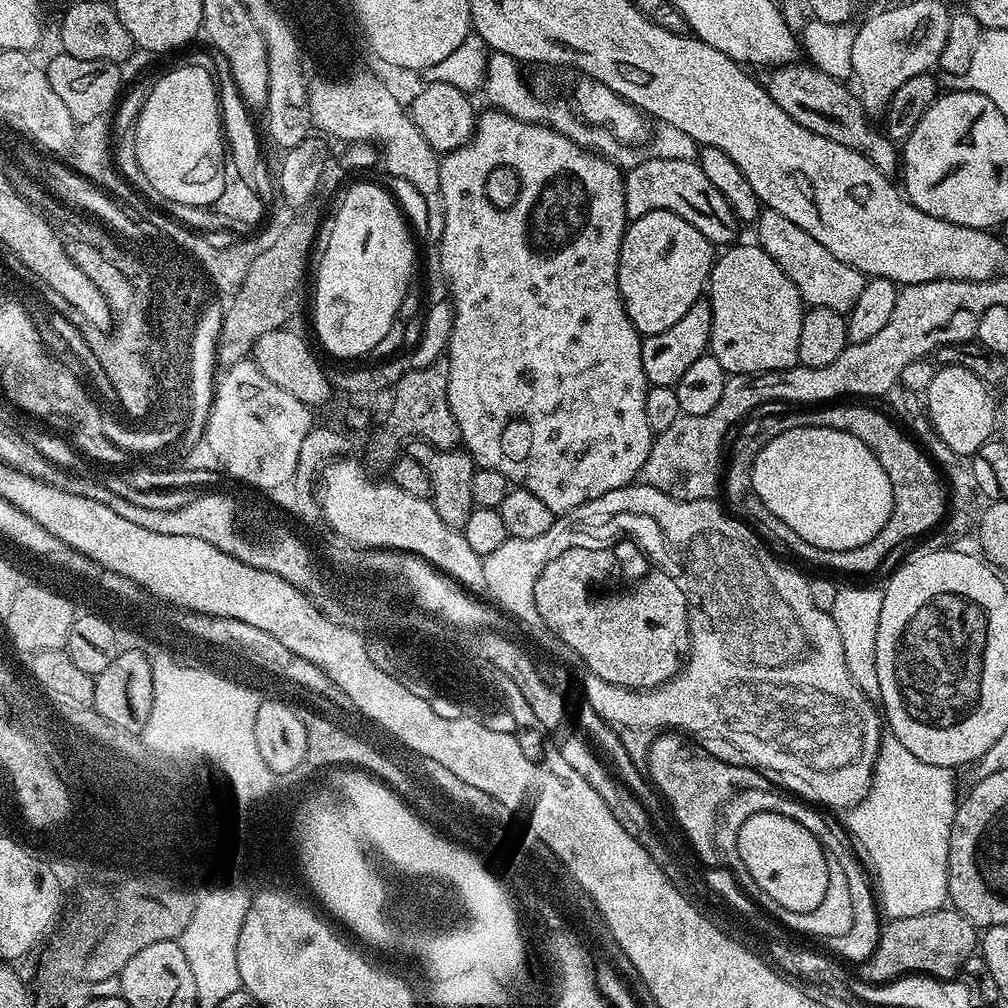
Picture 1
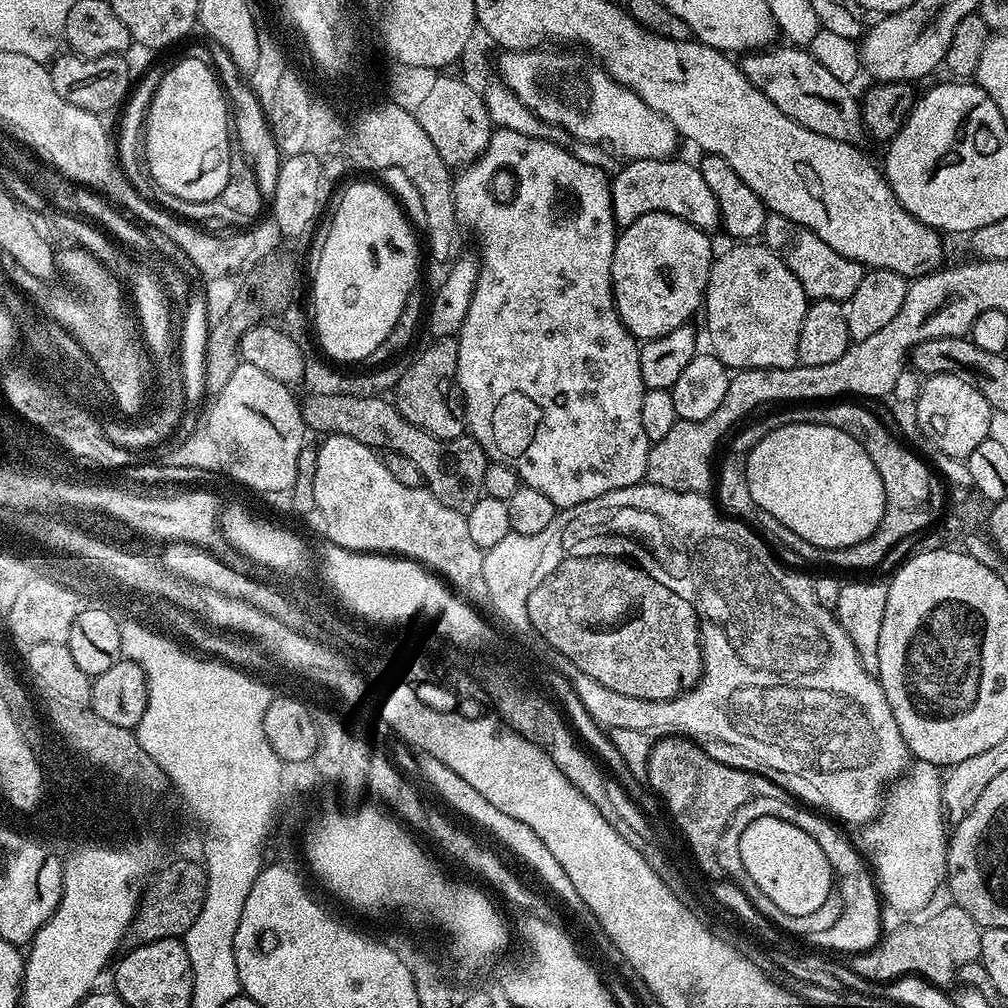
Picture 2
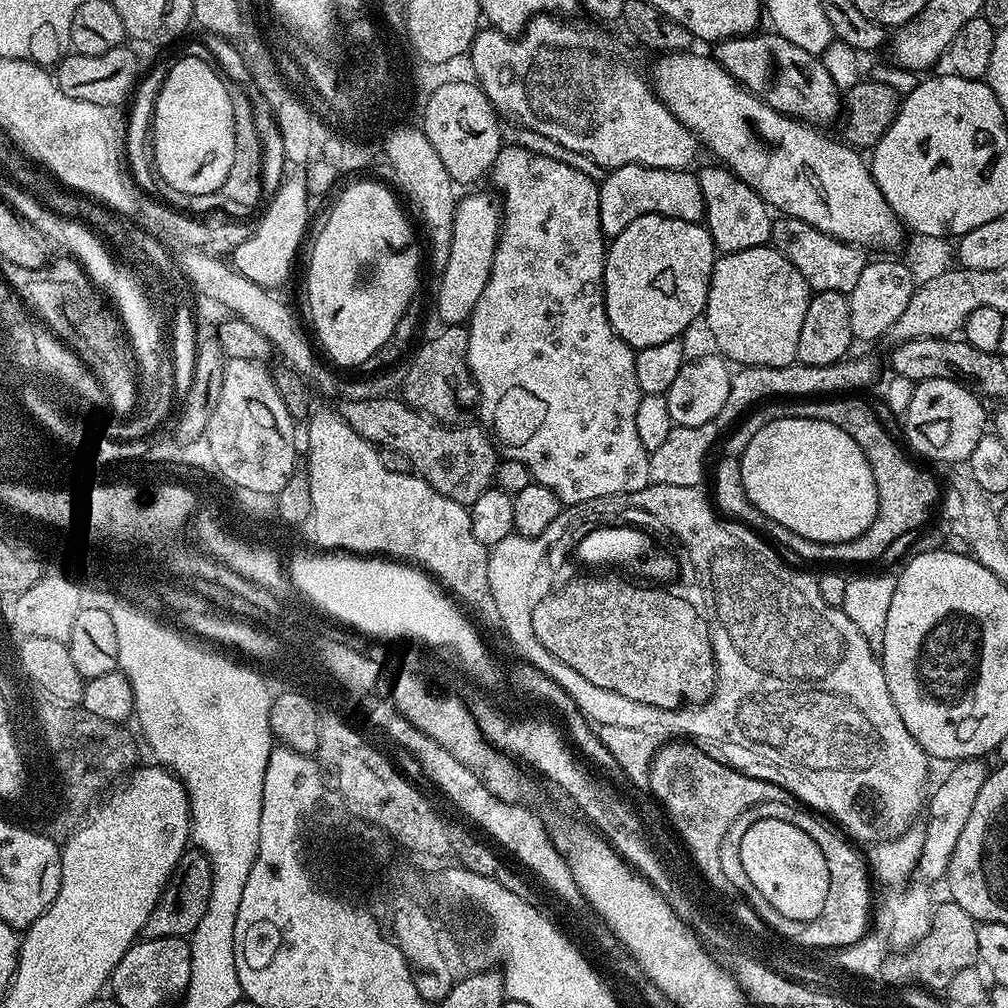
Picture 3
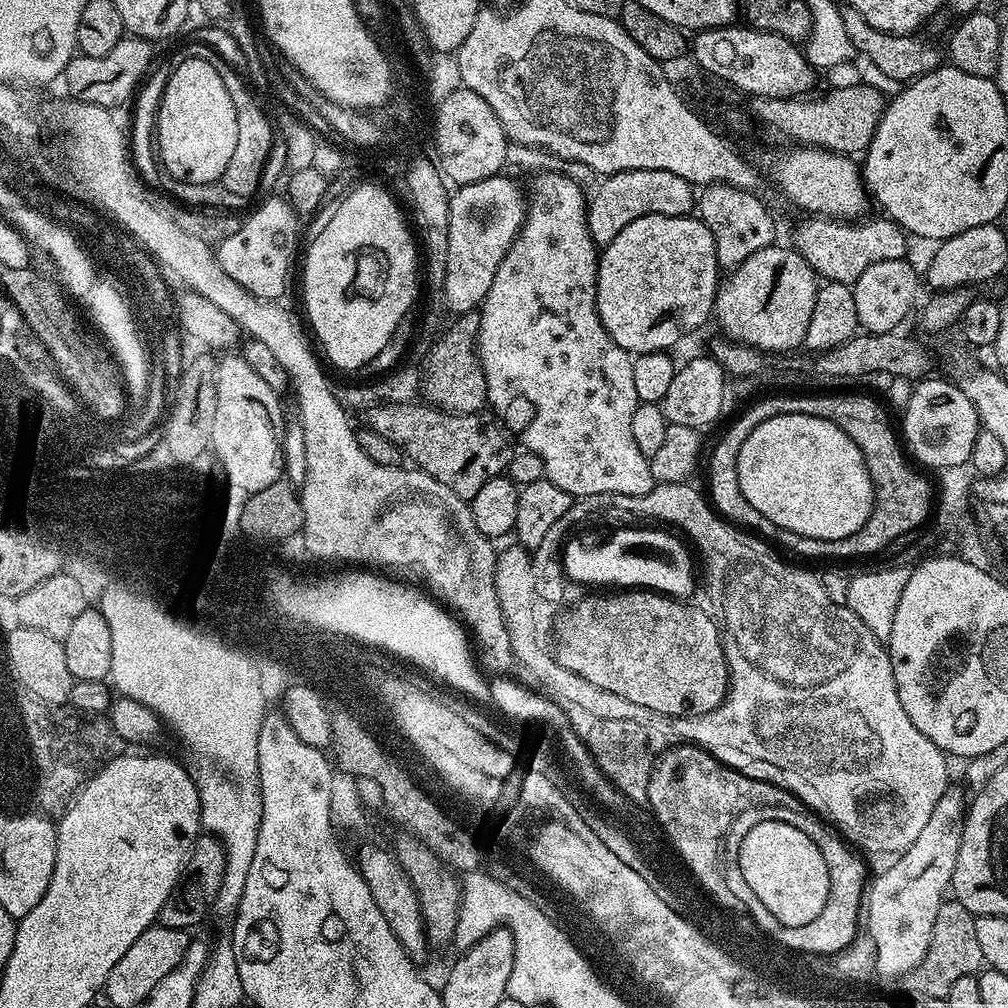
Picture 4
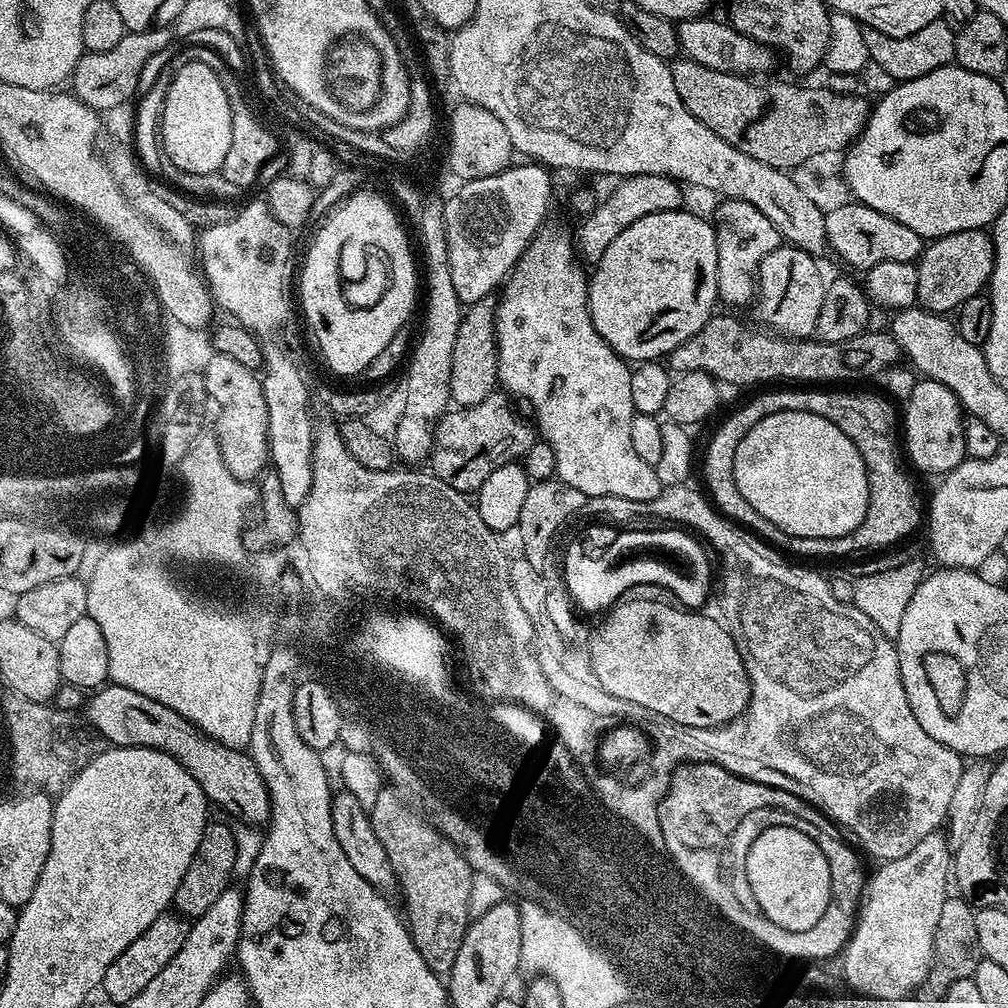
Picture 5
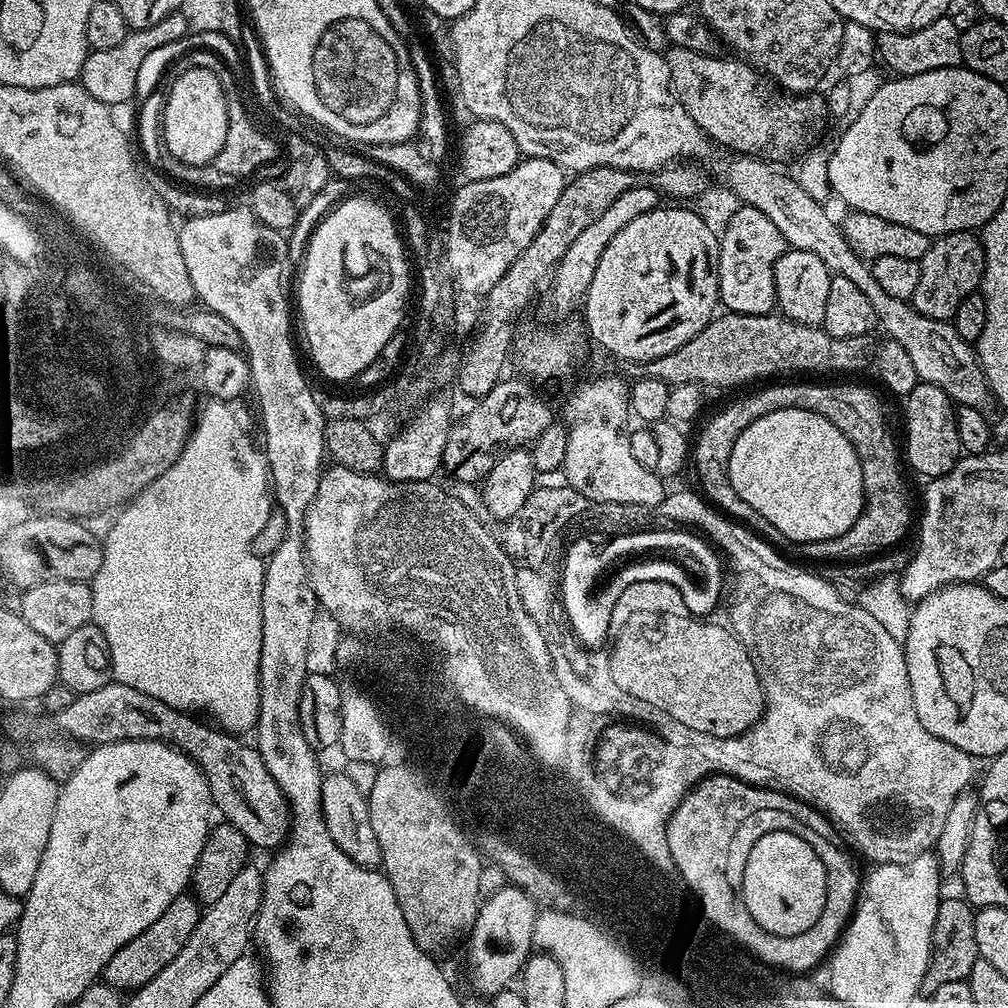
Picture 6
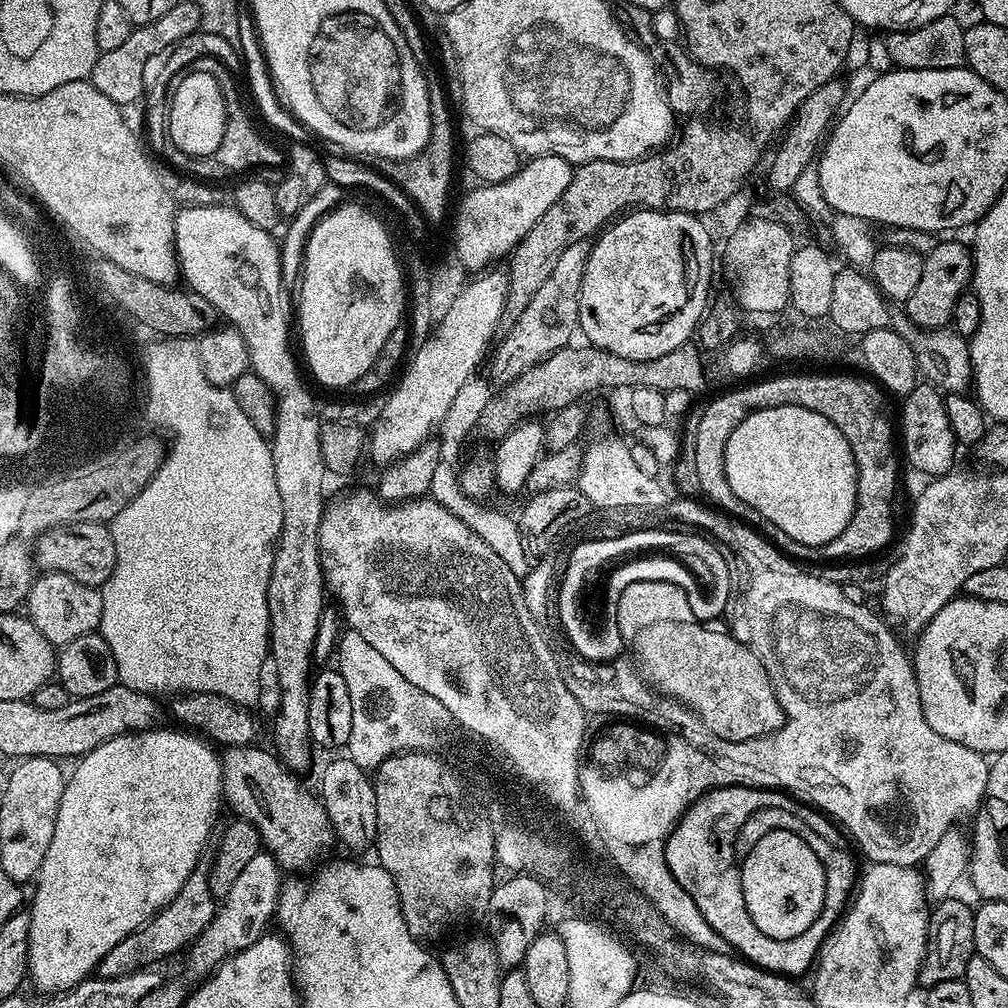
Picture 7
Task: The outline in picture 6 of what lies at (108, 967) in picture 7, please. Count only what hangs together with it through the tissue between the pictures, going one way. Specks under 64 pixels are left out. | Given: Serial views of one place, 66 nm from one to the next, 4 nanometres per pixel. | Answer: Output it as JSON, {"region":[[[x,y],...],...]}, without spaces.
{"region":[[[191,894],[174,898],[174,902],[162,910],[162,918],[146,926],[138,938],[130,938],[130,942],[126,942],[126,946],[122,946],[122,950],[118,950],[110,962],[106,962],[102,973],[103,983],[117,990],[135,990],[146,986],[154,974],[162,974],[162,970],[166,970],[166,966],[178,958],[178,950],[186,946],[186,938],[190,938],[190,934],[194,934],[194,926],[198,926],[201,911],[201,905]]]}

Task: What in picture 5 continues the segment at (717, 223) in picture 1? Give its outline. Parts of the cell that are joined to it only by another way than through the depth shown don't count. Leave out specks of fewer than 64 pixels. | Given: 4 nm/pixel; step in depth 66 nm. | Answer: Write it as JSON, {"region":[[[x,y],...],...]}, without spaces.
{"region":[[[638,174],[617,179],[613,184],[616,185],[613,186],[612,193],[601,204],[599,201],[581,219],[585,220],[581,222],[580,229],[575,229],[574,232],[574,244],[578,249],[579,259],[588,266],[597,264],[606,246],[610,246],[610,242],[618,238],[618,234],[626,230],[626,226],[638,222],[638,218],[646,218],[646,214],[658,214],[659,212],[679,212],[685,207],[683,192],[685,189],[671,176]]]}

